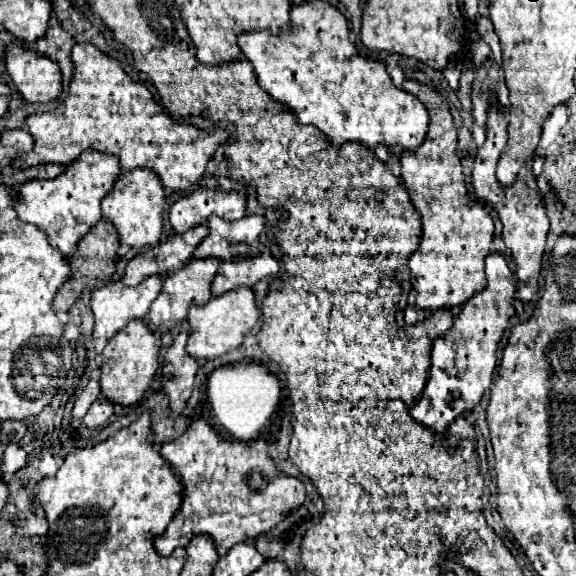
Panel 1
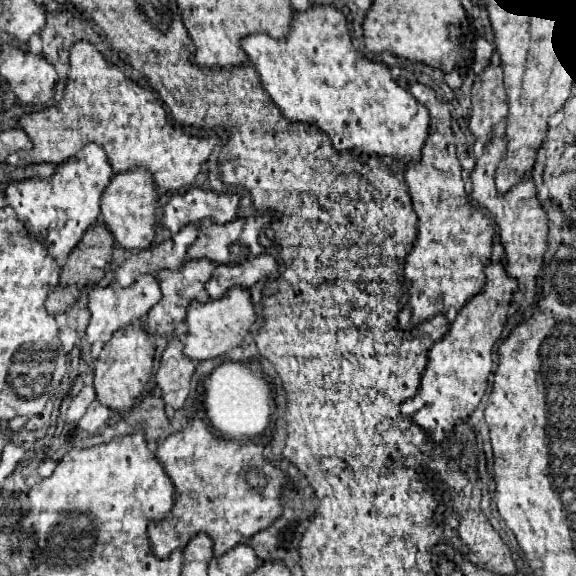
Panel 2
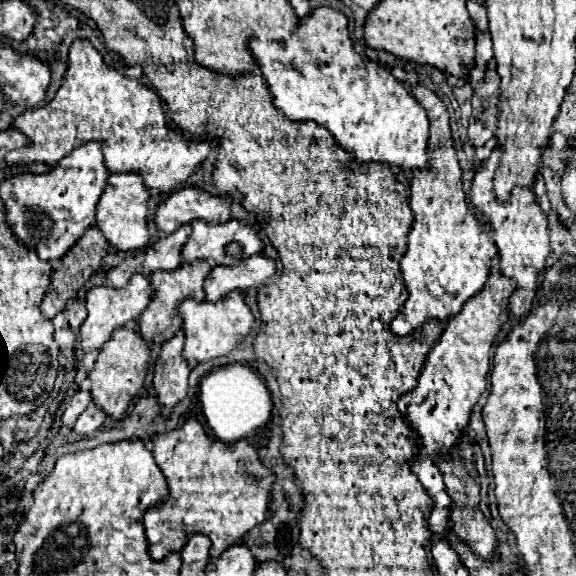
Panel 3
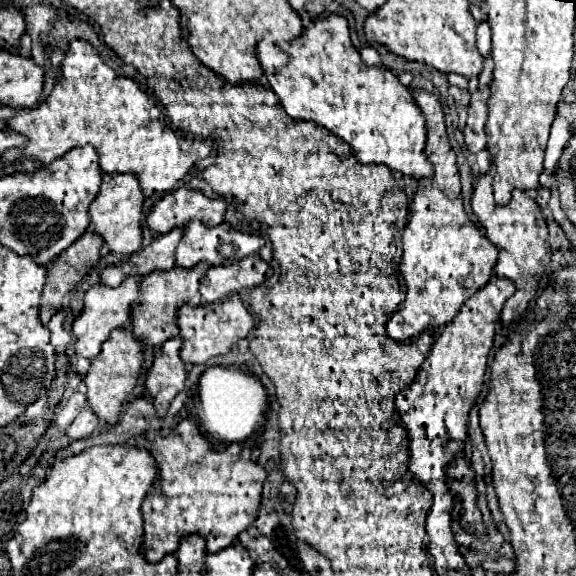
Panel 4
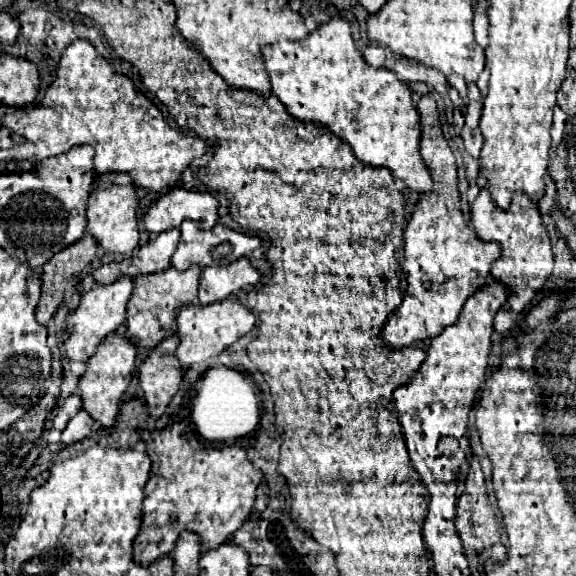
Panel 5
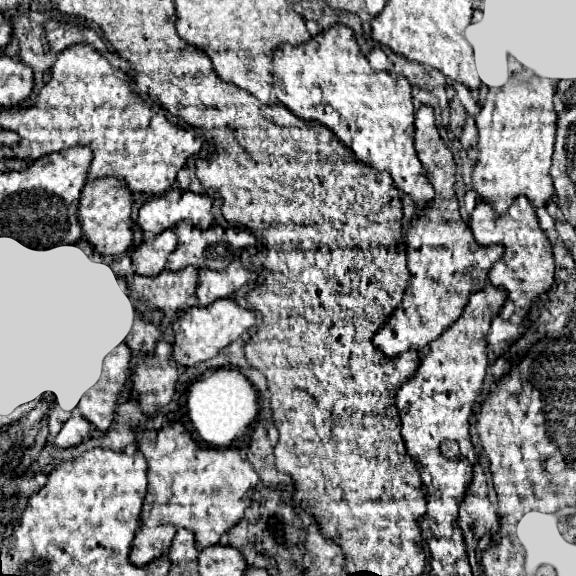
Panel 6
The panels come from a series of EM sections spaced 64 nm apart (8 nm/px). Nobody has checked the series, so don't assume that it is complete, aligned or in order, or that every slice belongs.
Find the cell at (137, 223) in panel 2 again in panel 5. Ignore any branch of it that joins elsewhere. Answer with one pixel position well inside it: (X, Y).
(112, 210)

